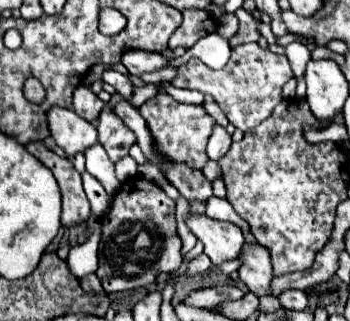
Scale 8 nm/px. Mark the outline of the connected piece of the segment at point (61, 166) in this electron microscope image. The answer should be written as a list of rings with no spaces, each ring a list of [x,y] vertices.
[[[29,142],[25,148],[55,174],[55,180],[57,180],[57,184],[61,188],[61,196],[63,196],[61,222],[65,226],[71,226],[75,222],[85,222],[89,218],[91,210],[89,210],[89,200],[81,186],[81,176],[75,170],[73,162],[69,158],[57,156],[43,142]]]

